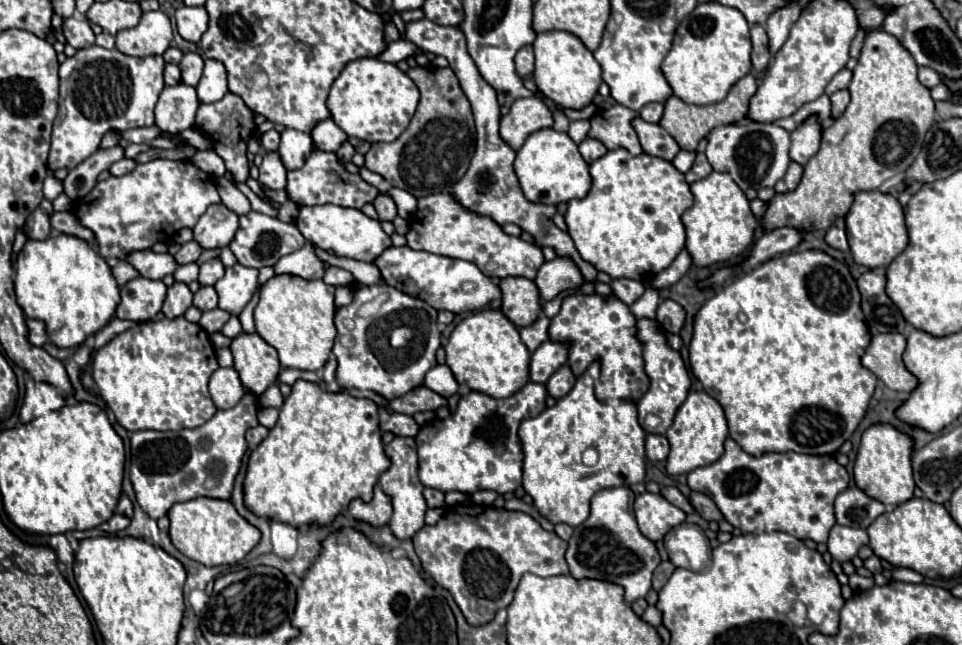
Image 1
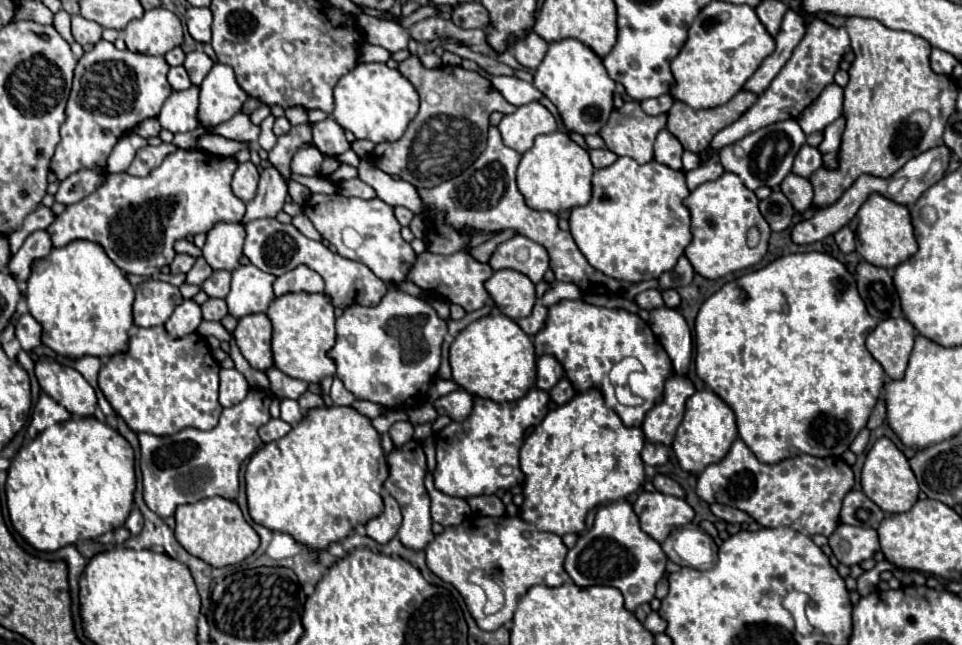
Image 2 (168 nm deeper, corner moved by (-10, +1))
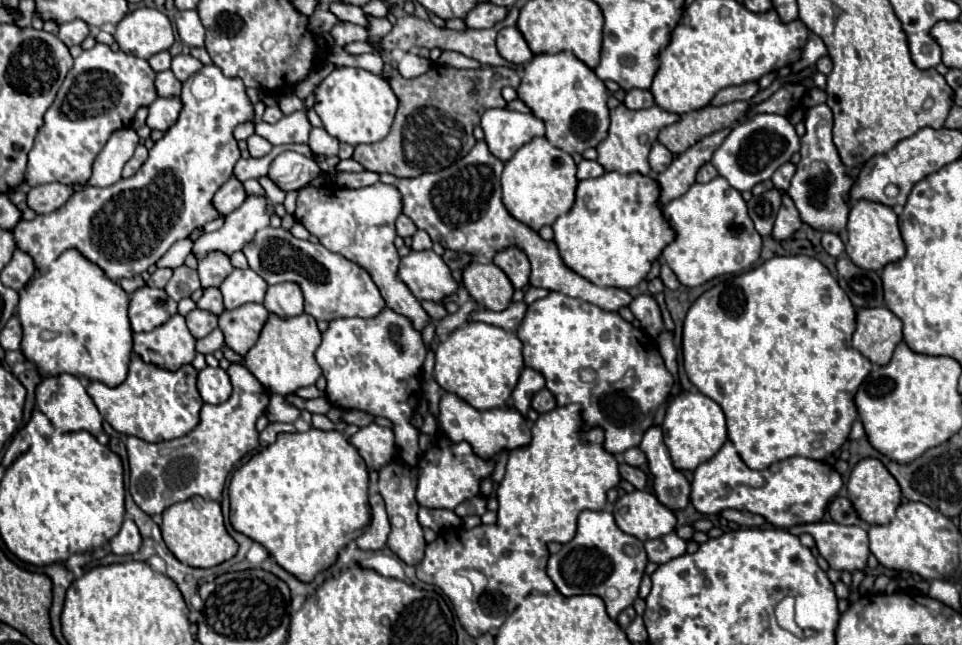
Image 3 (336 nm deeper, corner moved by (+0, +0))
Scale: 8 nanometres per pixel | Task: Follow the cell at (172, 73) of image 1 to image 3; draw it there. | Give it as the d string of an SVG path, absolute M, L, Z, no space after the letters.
M163 70L163 72L157 74L155 88L157 88L157 94L163 96L163 98L179 96L179 94L181 94L181 82L173 76L171 70Z

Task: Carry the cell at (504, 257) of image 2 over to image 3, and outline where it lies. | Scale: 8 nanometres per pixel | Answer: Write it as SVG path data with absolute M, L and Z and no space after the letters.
M511 246L511 248L503 248L493 256L493 264L499 266L509 280L513 282L515 288L525 288L525 284L529 284L529 274L531 274L531 264L529 258L525 256L525 252L521 252L521 248Z

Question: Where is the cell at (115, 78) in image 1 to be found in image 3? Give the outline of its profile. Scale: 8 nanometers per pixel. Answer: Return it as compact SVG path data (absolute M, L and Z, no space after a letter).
M95 44L91 50L83 50L75 58L75 64L69 70L65 82L61 84L55 102L49 106L45 114L45 124L35 138L33 150L29 152L25 182L29 186L41 186L49 182L63 182L63 184L85 182L91 176L91 164L95 156L105 146L109 136L119 128L131 126L135 112L141 106L149 106L157 98L157 90L153 82L155 82L155 72L149 66L149 62L143 58L125 54L121 50L113 52L107 44Z

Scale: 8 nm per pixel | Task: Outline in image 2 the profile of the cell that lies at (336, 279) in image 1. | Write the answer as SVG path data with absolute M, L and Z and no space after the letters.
M257 219L255 223L249 223L245 227L245 231L247 231L247 235L245 235L243 251L255 267L279 277L299 265L307 265L309 269L317 271L323 277L323 281L325 281L323 293L329 295L333 307L347 309L353 303L375 307L375 305L379 305L381 297L387 293L387 285L379 277L375 277L375 273L367 265L329 251L321 241L307 239L293 225L283 225L277 219Z

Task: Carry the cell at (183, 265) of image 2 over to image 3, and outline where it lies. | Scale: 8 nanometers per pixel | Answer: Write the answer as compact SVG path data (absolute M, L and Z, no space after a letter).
M157 268L153 274L151 274L151 278L149 278L149 286L157 286L157 288L165 288L165 284L167 284L167 280L171 278L171 274L173 274L173 270L171 268Z

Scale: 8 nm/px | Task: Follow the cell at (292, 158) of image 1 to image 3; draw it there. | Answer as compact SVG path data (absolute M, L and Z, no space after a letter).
M281 152L271 168L269 168L269 178L283 190L299 190L303 188L307 182L311 182L315 176L319 176L319 166L303 156L303 154L297 154L297 152Z

